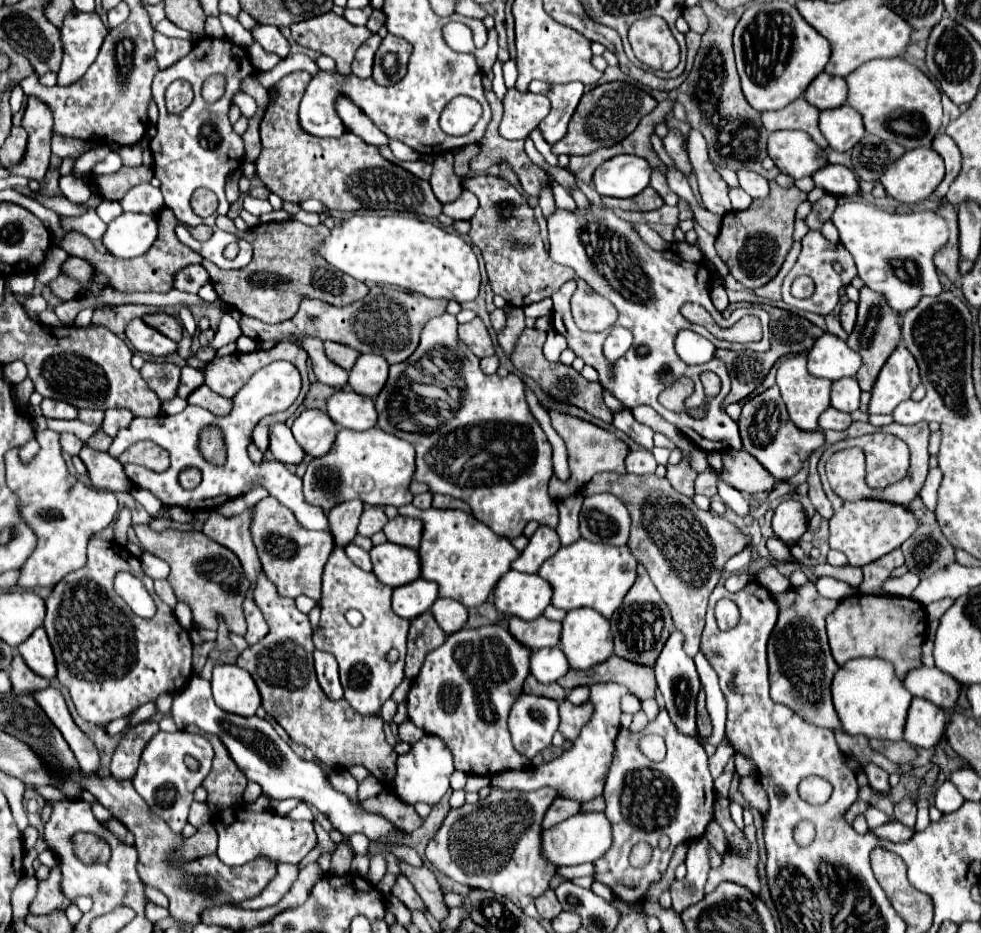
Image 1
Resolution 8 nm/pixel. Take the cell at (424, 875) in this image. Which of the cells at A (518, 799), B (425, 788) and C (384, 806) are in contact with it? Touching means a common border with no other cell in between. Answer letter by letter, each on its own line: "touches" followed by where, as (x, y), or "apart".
A: touches (430, 867)
B: apart
C: apart

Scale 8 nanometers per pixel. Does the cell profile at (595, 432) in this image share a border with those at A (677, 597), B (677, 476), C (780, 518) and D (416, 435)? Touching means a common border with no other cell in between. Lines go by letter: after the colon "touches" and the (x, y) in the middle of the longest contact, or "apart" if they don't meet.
A: touches (599, 473)
B: apart
C: apart
D: touches (548, 492)

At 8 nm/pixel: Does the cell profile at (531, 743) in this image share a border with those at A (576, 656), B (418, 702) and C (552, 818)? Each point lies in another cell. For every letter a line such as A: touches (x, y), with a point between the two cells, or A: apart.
A: apart
B: touches (510, 732)
C: apart

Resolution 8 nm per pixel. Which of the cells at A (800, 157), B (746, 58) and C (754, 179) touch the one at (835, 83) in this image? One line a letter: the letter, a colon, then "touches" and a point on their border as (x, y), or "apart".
A: apart
B: touches (810, 82)
C: apart

